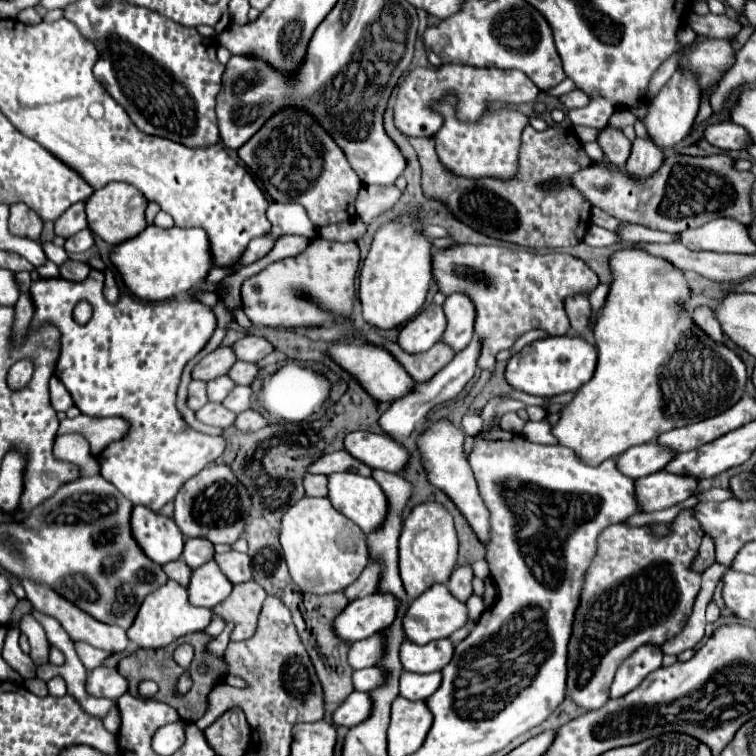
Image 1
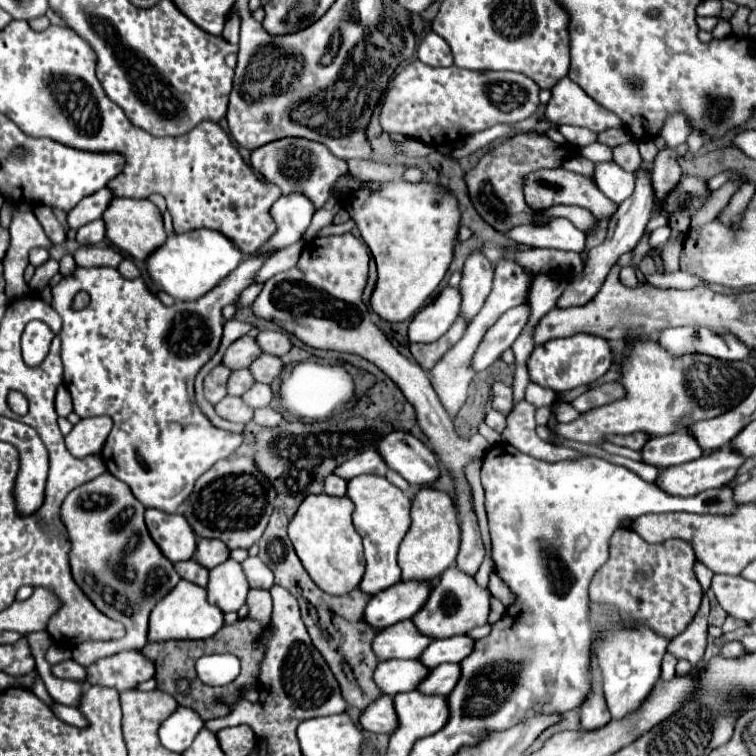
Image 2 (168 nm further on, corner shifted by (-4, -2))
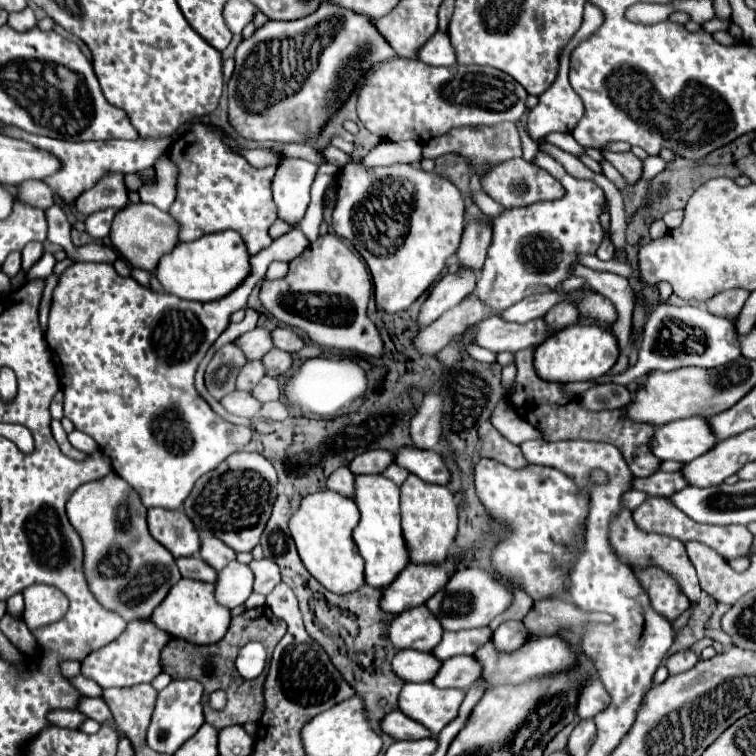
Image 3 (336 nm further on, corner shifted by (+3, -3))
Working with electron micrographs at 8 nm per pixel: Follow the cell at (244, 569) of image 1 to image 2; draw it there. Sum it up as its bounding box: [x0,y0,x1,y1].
[242,557,274,589]

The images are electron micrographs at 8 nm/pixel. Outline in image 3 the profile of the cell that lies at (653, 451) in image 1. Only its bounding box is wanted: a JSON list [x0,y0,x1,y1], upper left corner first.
[649,416,717,464]

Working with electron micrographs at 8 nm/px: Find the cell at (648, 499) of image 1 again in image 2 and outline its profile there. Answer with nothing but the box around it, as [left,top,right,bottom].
[656,447,746,497]

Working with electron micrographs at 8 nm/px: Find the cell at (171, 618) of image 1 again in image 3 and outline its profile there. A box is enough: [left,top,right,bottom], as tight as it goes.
[151,578,231,644]

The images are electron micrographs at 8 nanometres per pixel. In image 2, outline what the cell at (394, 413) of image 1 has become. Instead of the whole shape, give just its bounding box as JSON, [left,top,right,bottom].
[472,303,530,373]

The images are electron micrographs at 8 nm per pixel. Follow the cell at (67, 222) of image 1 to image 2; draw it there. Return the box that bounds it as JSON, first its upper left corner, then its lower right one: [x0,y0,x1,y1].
[68,187,114,229]

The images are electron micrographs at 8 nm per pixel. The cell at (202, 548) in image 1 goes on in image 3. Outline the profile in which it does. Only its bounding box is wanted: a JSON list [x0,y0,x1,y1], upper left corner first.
[199,536,235,570]

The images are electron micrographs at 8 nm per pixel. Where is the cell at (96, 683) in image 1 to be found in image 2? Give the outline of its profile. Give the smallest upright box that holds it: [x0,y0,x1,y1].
[86,649,156,691]

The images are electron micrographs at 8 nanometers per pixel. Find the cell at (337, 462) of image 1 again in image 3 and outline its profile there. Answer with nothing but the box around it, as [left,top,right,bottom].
[349,450,395,474]

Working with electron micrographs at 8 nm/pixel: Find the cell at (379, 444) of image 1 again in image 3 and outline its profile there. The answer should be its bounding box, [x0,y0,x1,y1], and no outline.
[395,446,449,484]

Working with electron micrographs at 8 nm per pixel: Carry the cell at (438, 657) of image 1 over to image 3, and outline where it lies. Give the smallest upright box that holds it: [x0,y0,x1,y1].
[433,628,493,662]

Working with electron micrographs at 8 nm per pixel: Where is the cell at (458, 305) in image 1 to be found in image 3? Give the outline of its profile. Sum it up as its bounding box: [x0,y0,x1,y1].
[455,220,491,272]

